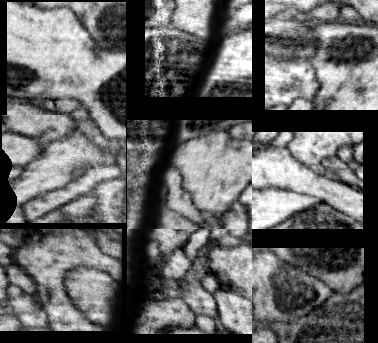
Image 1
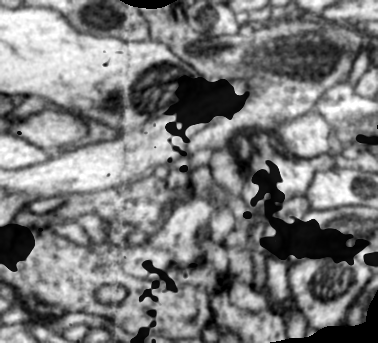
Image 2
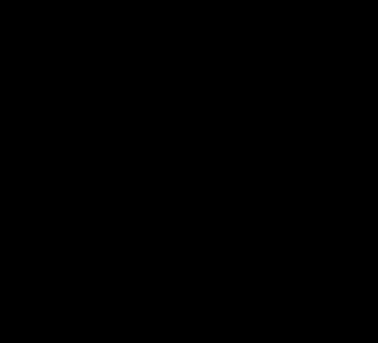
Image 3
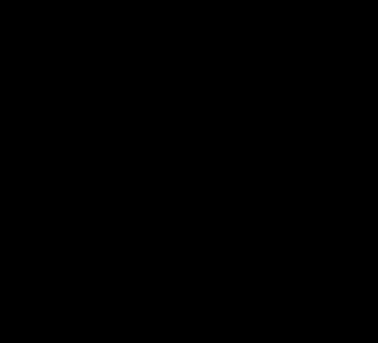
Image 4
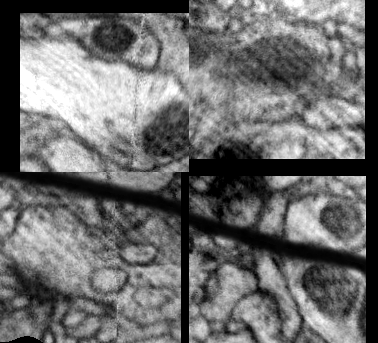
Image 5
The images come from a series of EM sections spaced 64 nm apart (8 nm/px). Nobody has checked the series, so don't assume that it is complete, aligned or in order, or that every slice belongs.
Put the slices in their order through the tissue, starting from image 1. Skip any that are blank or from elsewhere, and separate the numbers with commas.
1, 2, 5

